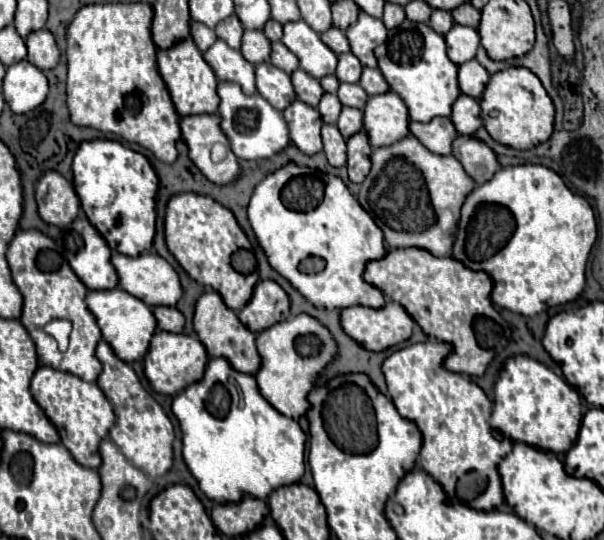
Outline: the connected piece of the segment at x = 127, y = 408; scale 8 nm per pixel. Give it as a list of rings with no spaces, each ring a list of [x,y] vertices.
[[[106,341],[98,343],[96,357],[102,363],[102,373],[96,383],[106,393],[116,413],[116,423],[110,429],[110,439],[118,445],[124,457],[130,463],[134,463],[134,467],[142,469],[146,475],[150,477],[164,475],[172,467],[172,441],[174,441],[172,421],[168,419],[164,409],[150,397],[150,393],[142,387],[134,369],[128,367],[122,359],[118,359]]]

